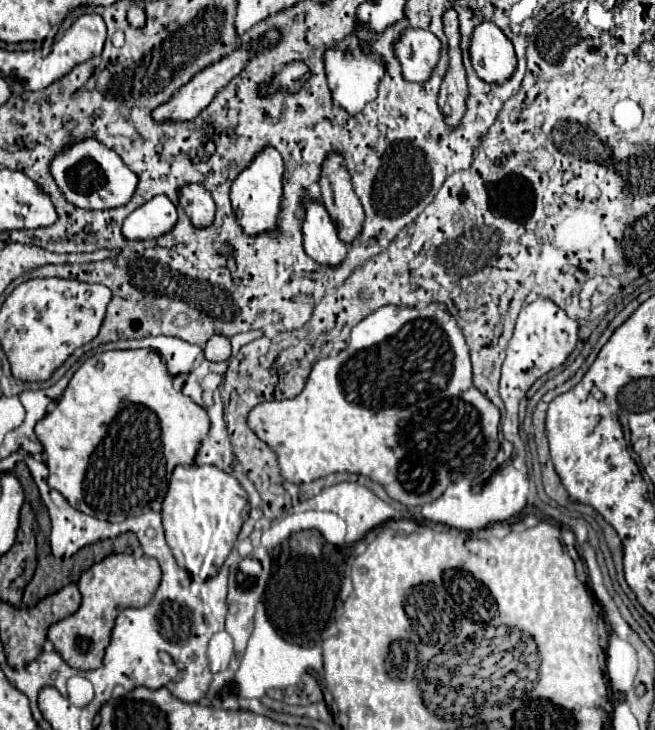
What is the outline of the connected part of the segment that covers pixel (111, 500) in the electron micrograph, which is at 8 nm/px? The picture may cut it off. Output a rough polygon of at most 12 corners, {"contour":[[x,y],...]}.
{"contour":[[152,349],[86,359],[36,423],[48,485],[160,511],[208,413]]}

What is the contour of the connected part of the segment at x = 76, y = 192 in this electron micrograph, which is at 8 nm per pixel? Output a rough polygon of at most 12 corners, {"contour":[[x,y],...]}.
{"contour":[[100,141],[56,155],[52,177],[82,209],[126,205],[138,185]]}

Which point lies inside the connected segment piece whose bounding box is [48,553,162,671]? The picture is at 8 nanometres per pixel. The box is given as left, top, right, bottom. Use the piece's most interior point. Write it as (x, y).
(119, 581)

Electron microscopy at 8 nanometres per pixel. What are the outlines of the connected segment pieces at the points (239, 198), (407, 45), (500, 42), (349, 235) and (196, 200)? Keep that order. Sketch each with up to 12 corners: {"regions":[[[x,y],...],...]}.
{"regions":[[[268,147],[232,183],[246,235],[278,231],[282,157]],[[406,29],[394,45],[404,79],[430,79],[442,43],[424,29]],[[494,25],[474,29],[470,59],[486,83],[516,71],[512,41]],[[340,155],[324,161],[322,203],[338,237],[352,243],[364,209]],[[186,185],[180,205],[196,229],[212,225],[216,205],[202,185]]]}

